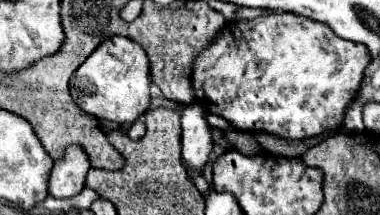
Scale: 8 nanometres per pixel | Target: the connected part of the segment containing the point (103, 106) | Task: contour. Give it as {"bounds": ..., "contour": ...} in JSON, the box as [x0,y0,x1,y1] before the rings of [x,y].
{"bounds":[70,37,150,127],"contour":[[[110,37],[74,71],[70,79],[70,93],[82,111],[96,119],[118,123],[120,127],[132,125],[150,107],[150,65],[144,49],[128,37]]]}

